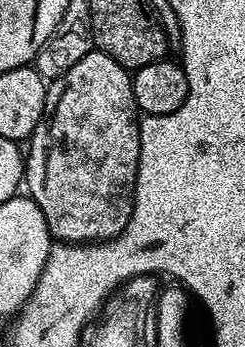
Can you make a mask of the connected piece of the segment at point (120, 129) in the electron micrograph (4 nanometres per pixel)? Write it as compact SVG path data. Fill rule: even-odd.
M91 49L86 56L82 56L76 64L71 65L61 78L55 79L46 90L47 110L36 126L36 131L26 146L26 165L24 177L26 190L31 198L42 208L44 219L48 225L48 233L53 239L68 242L67 244L103 244L117 238L130 220L132 215L132 199L136 192L136 180L140 172L140 118L136 108L136 101L132 95L132 74L126 67L112 59L111 54L103 54L98 49Z

